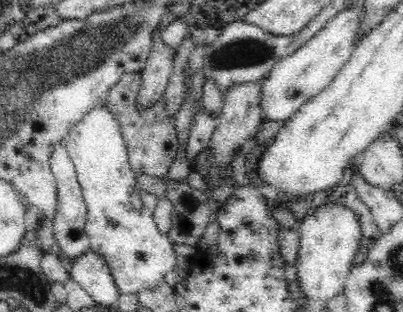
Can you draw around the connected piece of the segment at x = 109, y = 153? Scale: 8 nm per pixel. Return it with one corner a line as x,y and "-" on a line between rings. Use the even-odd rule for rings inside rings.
104,104
98,105
90,110
80,123
68,130
62,142
75,165
78,183
87,205
85,232
90,238
90,247
105,259
119,295
139,294
142,289
156,289
164,274
174,269
176,252
167,234
158,230
154,222
157,197
136,188
137,173
129,164
128,148
122,138
118,120
114,119
114,114

